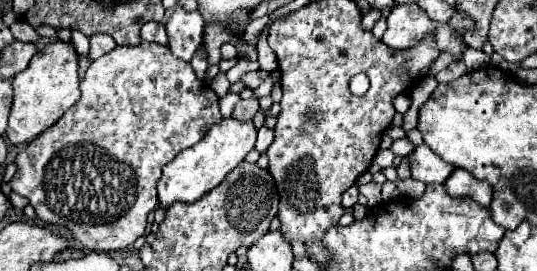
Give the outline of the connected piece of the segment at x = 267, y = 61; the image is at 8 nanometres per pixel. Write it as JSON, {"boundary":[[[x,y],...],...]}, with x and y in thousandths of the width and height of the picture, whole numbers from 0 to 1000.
{"boundary":[[[503,66],[499,85],[495,89],[480,155],[479,155],[479,185],[480,185],[480,232],[486,258],[493,258],[501,266],[501,258],[514,258],[518,251],[518,225],[512,192],[503,177],[497,133],[499,111],[508,85],[508,74]]]}

